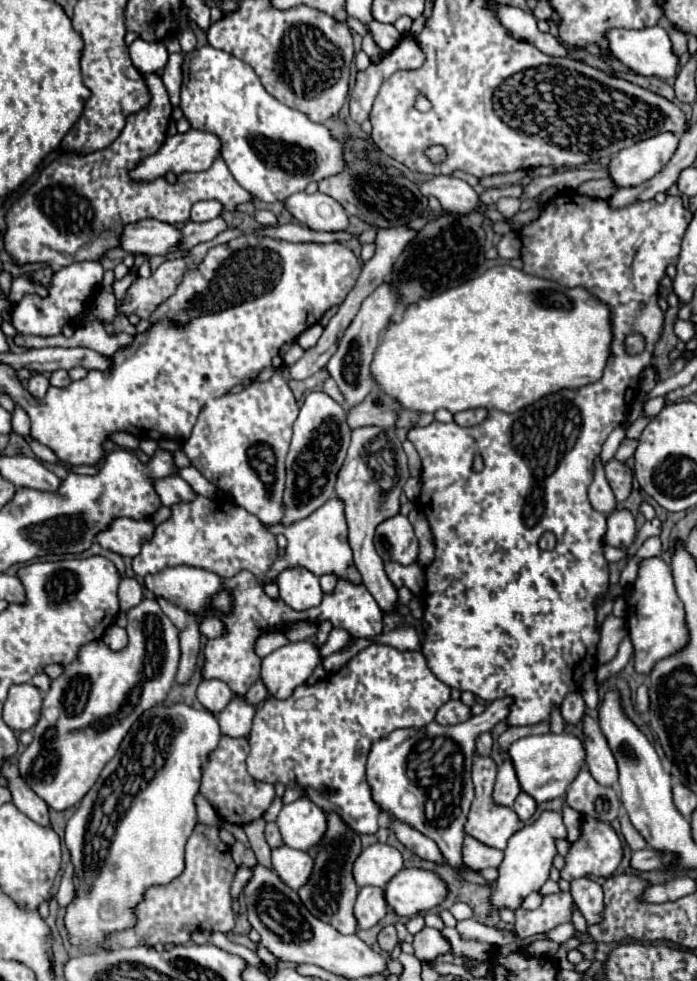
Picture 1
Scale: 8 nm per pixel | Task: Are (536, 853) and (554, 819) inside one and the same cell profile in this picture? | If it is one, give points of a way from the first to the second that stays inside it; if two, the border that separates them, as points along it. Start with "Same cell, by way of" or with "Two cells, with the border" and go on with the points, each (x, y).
Same cell, by way of (536, 849)

